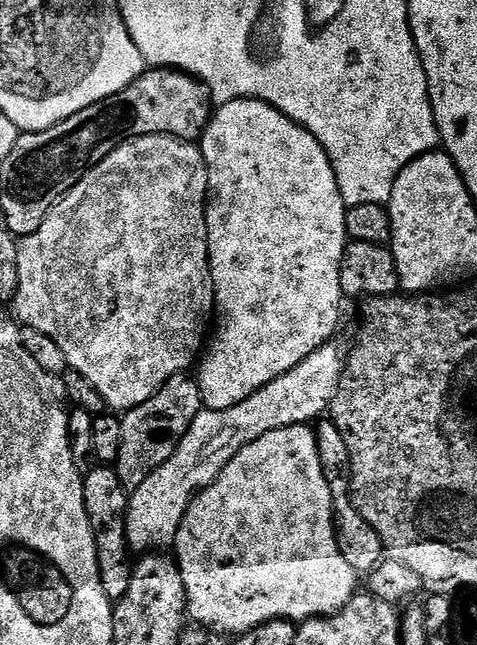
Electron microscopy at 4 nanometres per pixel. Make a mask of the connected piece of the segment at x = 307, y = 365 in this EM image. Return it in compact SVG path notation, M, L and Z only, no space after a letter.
M336 342L323 344L314 354L302 358L294 370L286 370L286 374L274 378L274 382L238 402L238 406L230 406L230 410L201 410L182 442L178 442L174 454L170 454L138 490L130 493L126 516L129 549L136 554L147 554L167 549L167 544L168 547L175 545L182 518L192 499L201 488L216 481L242 446L262 438L262 434L270 434L270 430L319 421L332 407L345 359L345 349L340 349Z

